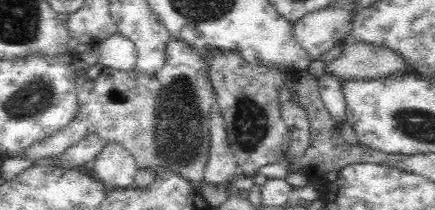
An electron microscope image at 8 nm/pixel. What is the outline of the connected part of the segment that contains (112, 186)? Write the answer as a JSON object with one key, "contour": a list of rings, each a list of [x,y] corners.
{"contour":[[[108,144],[94,160],[94,178],[100,181],[106,192],[132,188],[138,165],[132,155],[117,144]]]}

